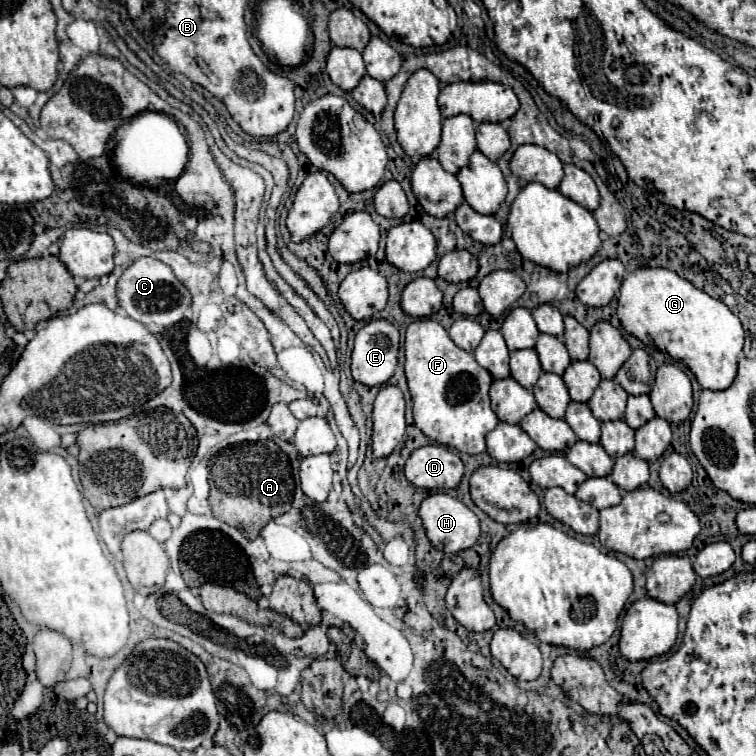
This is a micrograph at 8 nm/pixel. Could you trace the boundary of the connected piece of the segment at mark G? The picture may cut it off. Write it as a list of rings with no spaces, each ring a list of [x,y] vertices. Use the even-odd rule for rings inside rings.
[[[644,267],[630,273],[620,287],[618,319],[646,347],[652,341],[660,353],[668,353],[672,359],[684,363],[702,389],[722,391],[732,385],[744,345],[740,319],[722,301],[696,289],[674,271]]]

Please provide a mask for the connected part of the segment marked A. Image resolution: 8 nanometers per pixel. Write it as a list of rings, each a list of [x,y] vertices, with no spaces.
[[[274,441],[240,443],[222,449],[210,465],[210,507],[214,517],[244,529],[246,539],[256,539],[260,529],[274,517],[286,513],[294,497],[292,467],[286,453]]]

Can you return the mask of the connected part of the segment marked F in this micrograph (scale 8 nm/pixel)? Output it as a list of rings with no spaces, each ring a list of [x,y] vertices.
[[[420,319],[408,325],[404,357],[416,427],[428,439],[454,447],[460,453],[474,455],[486,451],[484,437],[498,425],[498,417],[492,413],[488,397],[492,375],[476,363],[472,353],[456,347],[448,331],[432,319]]]

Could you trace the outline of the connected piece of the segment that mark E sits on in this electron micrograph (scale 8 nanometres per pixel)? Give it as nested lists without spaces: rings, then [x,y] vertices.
[[[374,319],[366,323],[356,333],[356,339],[354,339],[352,363],[350,363],[354,381],[368,387],[380,387],[382,383],[386,383],[398,365],[398,345],[400,345],[400,335],[392,323],[388,323],[386,319]]]

